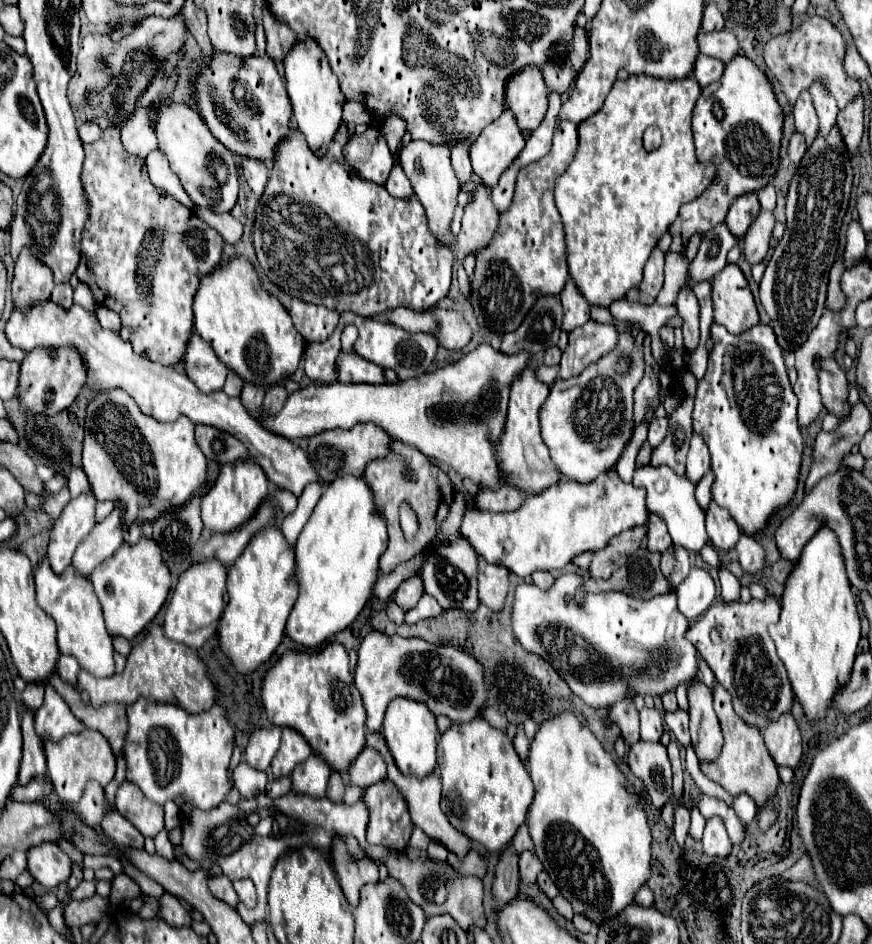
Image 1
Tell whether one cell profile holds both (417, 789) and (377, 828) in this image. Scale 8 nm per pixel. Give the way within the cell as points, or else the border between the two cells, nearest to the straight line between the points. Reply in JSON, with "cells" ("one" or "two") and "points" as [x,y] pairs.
{"cells":"two","points":[[387,779],[391,780],[391,782],[393,782],[393,784],[397,786],[399,792],[402,794],[402,797],[405,799],[414,826]]}

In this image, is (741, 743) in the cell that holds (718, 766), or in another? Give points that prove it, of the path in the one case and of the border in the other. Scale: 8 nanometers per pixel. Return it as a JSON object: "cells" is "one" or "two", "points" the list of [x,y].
{"cells":"one","points":[[730,753]]}

